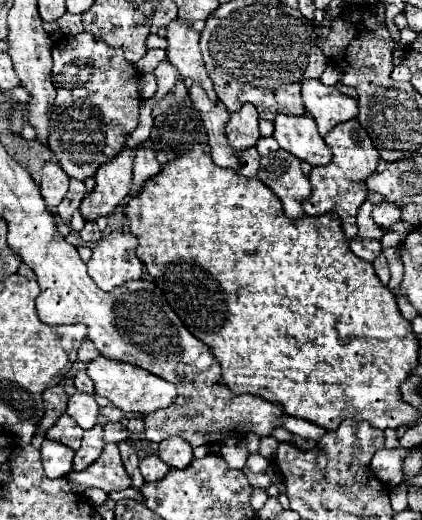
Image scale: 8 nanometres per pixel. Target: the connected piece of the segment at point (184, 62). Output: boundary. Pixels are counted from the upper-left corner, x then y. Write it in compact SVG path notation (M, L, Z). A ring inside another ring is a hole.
M172 20L168 24L166 38L168 38L166 60L170 60L182 76L188 76L196 84L200 84L206 90L208 98L218 104L216 92L212 88L212 80L206 74L202 54L200 54L200 48L198 48L198 38L200 38L198 32L188 28L186 22L182 22L182 20Z

